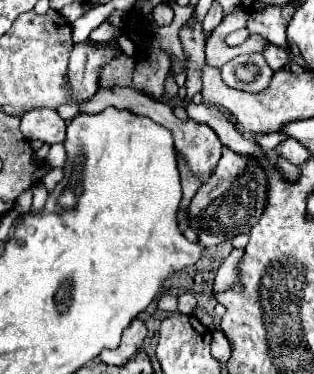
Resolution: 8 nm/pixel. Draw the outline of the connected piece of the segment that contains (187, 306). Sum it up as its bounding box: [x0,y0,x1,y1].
[178,293,196,313]

